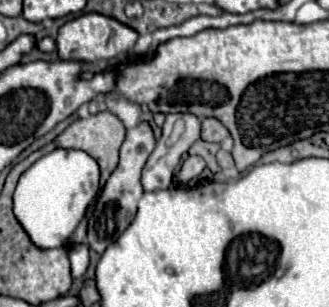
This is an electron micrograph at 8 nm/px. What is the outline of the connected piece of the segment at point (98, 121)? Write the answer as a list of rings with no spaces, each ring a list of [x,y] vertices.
[[[98,112],[86,120],[74,120],[58,138],[60,148],[88,152],[100,166],[100,180],[108,180],[118,164],[118,150],[124,142],[126,128],[112,112]]]

